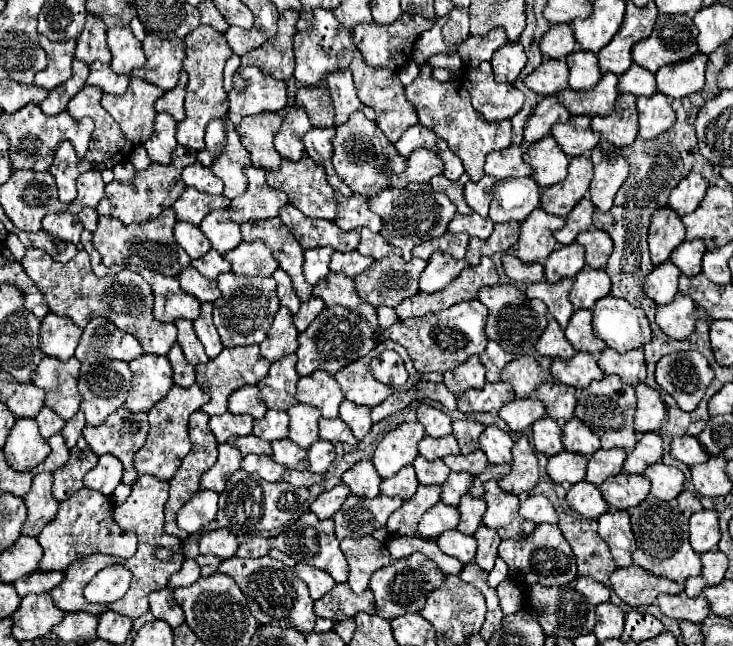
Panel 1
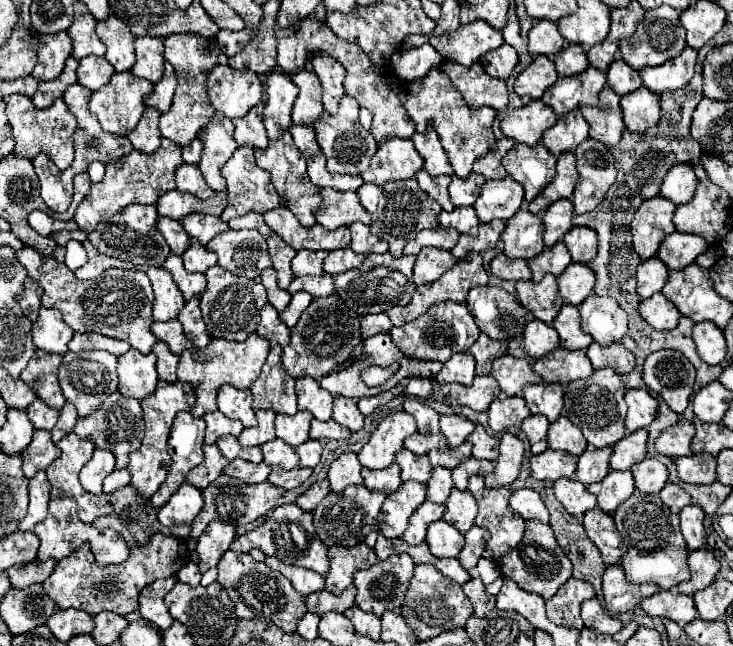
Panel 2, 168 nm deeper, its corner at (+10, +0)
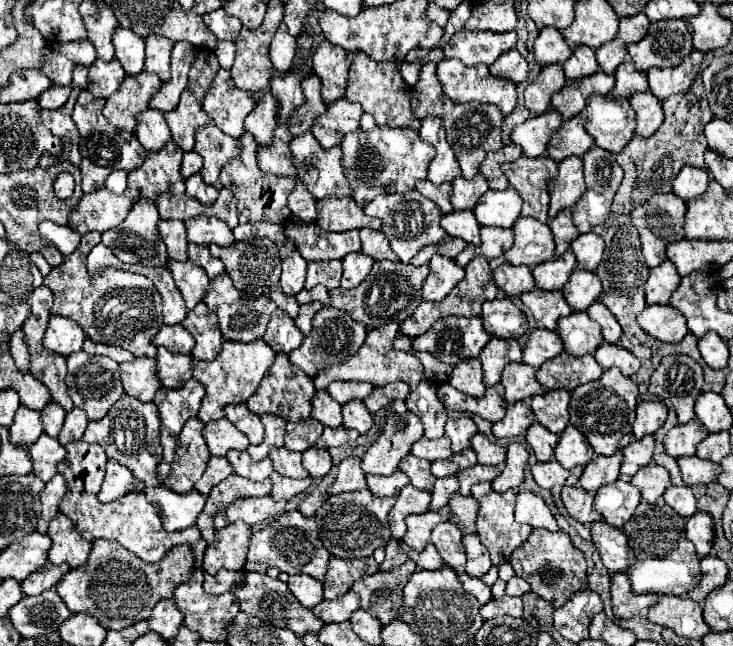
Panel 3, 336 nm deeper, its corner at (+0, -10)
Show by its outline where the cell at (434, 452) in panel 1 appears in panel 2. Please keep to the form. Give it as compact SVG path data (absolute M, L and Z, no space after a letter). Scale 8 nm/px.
M414 432L412 436L408 436L408 438L404 440L404 446L418 456L418 454L426 454L426 452L432 450L432 448L446 448L448 442L446 442L446 438L444 438L442 434L424 436L424 434L420 434L420 432Z

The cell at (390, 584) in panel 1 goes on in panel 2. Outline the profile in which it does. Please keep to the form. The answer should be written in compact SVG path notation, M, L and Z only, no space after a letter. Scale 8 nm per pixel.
M396 554L396 556L390 556L386 560L380 560L378 564L370 566L366 570L358 570L354 574L354 586L358 588L354 604L360 610L372 612L376 616L382 616L382 612L386 612L386 610L398 612L402 602L404 602L406 586L408 586L408 580L412 578L412 572L414 572L414 562L408 554Z

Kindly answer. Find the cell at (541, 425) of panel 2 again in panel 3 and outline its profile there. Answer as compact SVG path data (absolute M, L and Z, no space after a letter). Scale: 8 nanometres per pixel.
M534 422L528 428L526 440L528 440L530 448L534 450L534 454L540 462L554 460L554 450L556 450L556 444L558 444L558 436L554 432L550 432L548 428L544 428L540 422Z

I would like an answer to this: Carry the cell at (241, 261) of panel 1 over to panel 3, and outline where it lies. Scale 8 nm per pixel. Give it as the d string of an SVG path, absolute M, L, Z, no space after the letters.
M256 238L256 240L246 240L246 242L234 242L228 248L222 246L210 246L210 254L214 258L220 258L226 266L226 272L230 274L234 286L242 292L262 296L264 290L280 280L280 256L278 248L272 240L268 238Z

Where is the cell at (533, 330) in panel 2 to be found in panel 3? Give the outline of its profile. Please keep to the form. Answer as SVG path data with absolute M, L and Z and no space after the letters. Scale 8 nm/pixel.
M536 328L530 338L528 344L524 348L524 364L540 368L542 362L556 358L564 352L562 348L562 340L556 332L546 330L546 328Z

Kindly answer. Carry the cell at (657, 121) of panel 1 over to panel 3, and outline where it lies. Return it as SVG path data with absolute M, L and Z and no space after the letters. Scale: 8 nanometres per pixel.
M638 92L634 98L630 98L630 104L636 112L636 134L644 138L652 136L664 122L660 100L652 92Z

